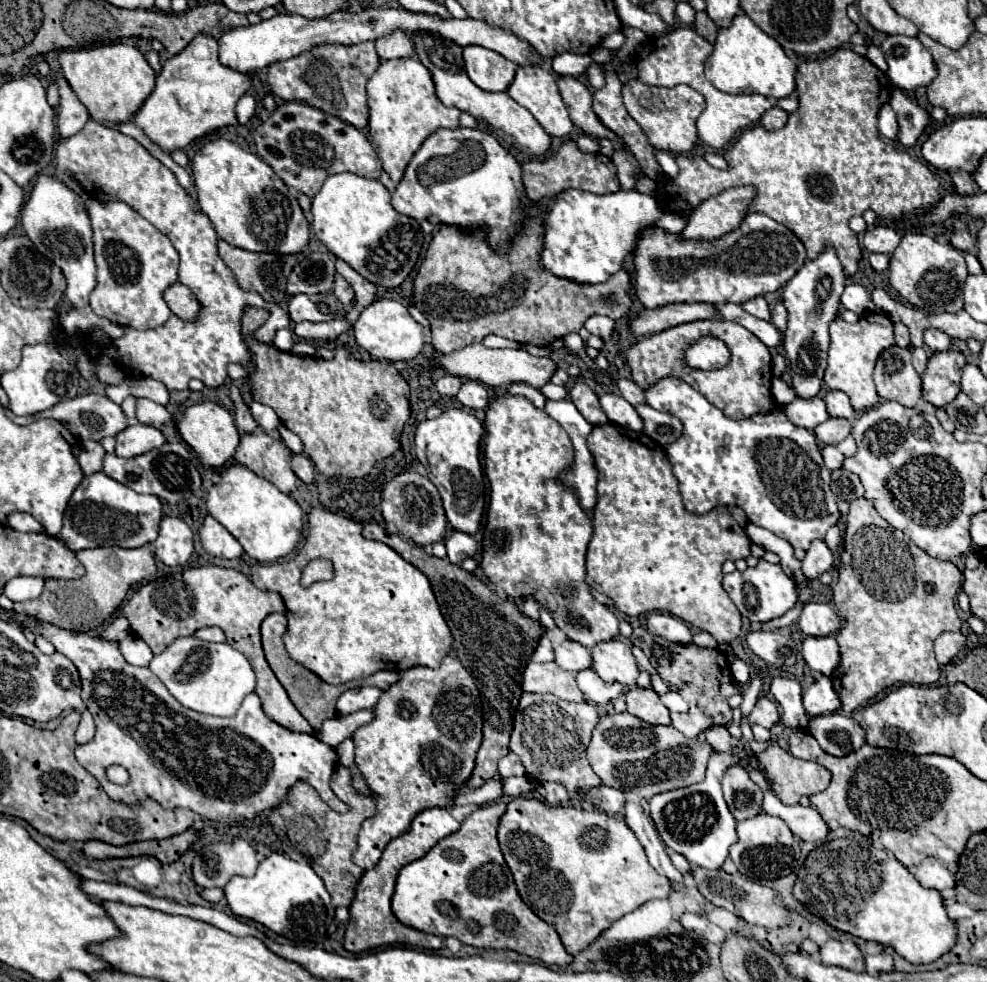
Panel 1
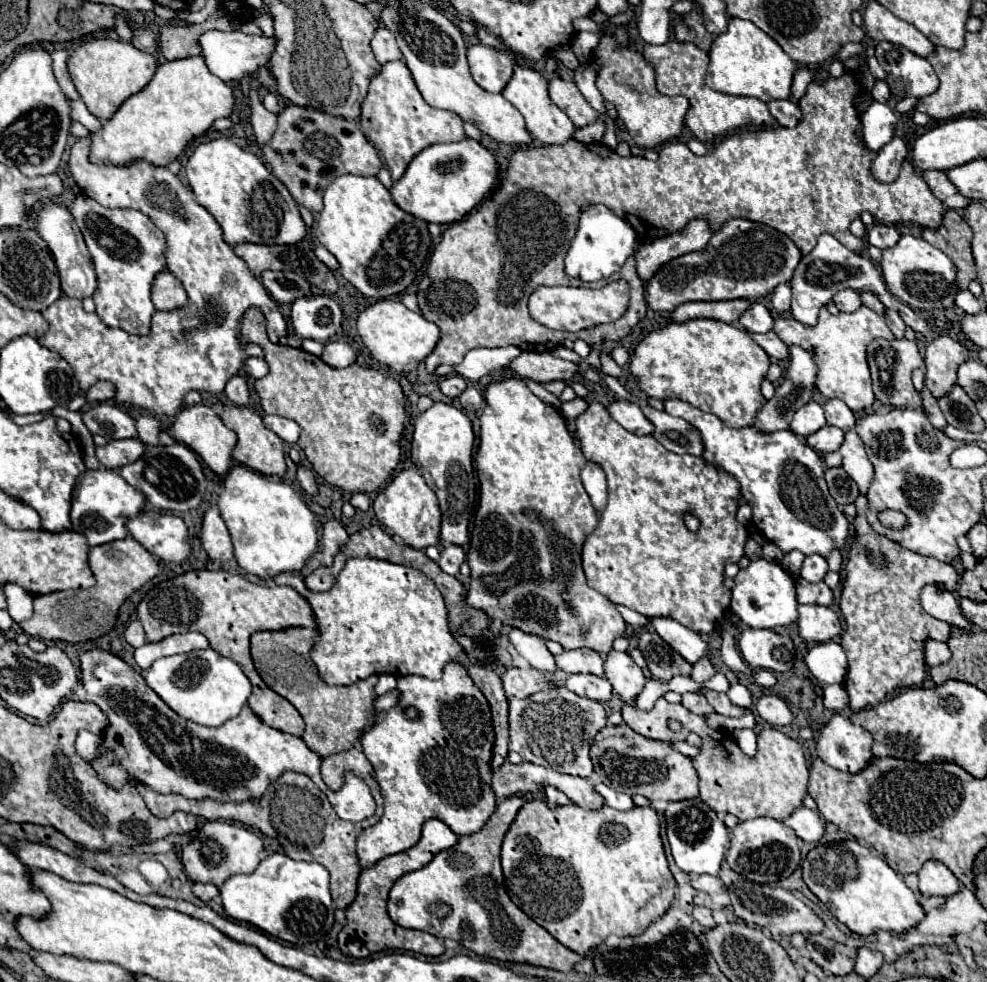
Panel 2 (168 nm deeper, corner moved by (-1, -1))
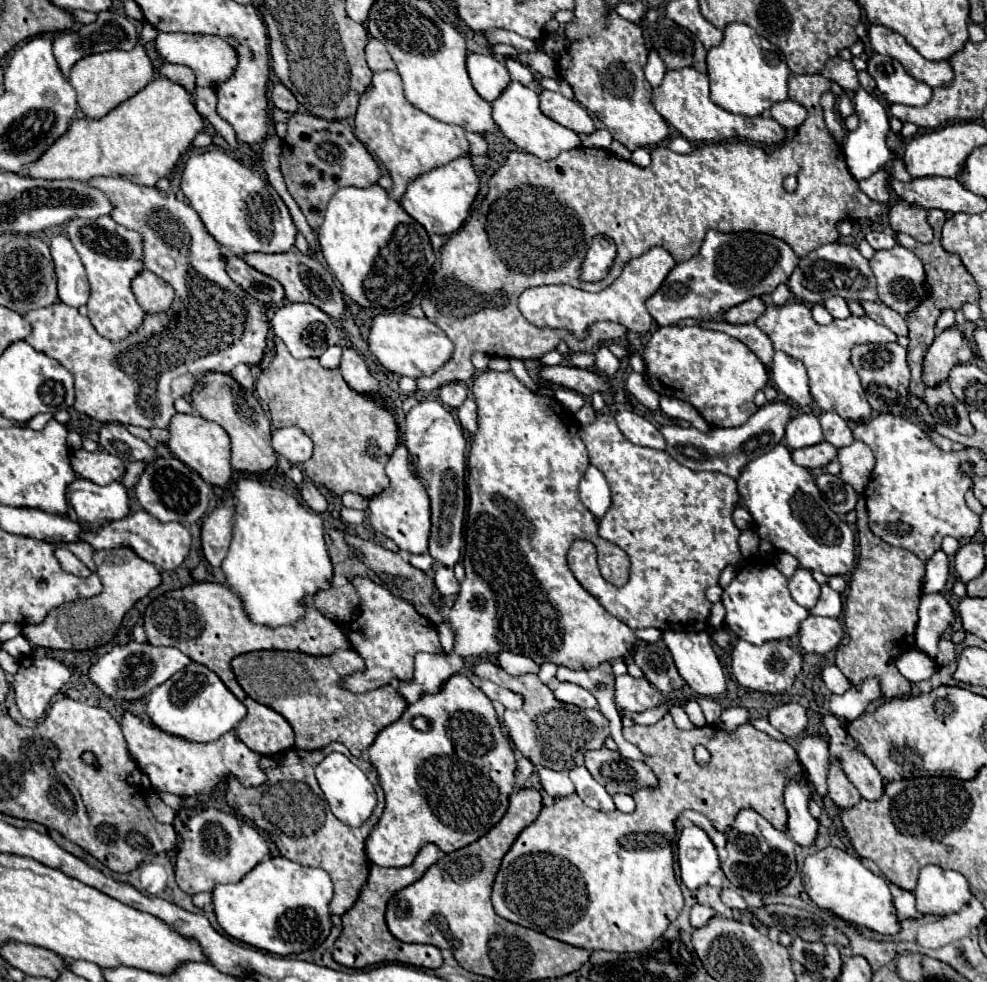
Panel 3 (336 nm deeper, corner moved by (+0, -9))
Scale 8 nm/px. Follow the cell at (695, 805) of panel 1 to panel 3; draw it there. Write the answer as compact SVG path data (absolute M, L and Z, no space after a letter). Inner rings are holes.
M686 826L678 838L678 864L682 882L688 890L708 884L710 876L718 870L720 860L710 836L698 826Z

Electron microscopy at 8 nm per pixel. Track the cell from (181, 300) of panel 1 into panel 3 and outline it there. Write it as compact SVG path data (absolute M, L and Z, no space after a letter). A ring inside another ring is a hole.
M142 270L136 276L136 282L132 282L132 288L136 300L148 314L166 312L174 302L174 288L150 270Z

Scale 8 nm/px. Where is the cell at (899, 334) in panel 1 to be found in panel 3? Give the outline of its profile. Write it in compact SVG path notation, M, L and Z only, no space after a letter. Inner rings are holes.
M862 302L862 308L866 310L866 314L868 314L874 322L890 328L896 336L908 336L906 320L904 320L900 314L896 314L894 310L890 310L888 306L884 306L884 304L880 304L880 302Z

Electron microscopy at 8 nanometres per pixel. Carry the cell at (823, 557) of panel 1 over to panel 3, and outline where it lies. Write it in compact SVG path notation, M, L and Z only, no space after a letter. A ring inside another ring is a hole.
M806 568L796 570L796 574L788 582L788 588L792 598L806 610L810 610L820 596L820 584L812 578L812 572Z

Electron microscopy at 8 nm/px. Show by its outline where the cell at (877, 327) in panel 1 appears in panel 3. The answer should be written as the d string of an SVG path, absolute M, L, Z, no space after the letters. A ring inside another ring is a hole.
M792 302L782 308L772 306L756 320L756 324L770 336L774 350L782 350L804 364L808 372L810 396L820 406L820 410L826 410L826 412L832 410L840 414L844 420L852 420L852 422L858 422L870 416L872 410L866 400L860 378L850 362L850 352L858 344L896 342L896 334L892 334L892 330L876 324L868 316L862 316L862 318L850 316L846 320L834 320L828 326L820 326L812 318L810 306L804 306L800 302Z

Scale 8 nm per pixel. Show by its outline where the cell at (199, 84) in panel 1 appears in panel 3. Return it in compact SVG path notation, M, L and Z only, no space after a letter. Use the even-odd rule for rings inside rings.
M162 76L100 120L72 120L68 134L64 134L36 166L28 166L28 176L48 180L72 178L82 182L94 176L126 176L136 184L154 186L158 182L156 178L164 178L172 172L182 152L194 142L202 128L204 116L196 110L192 92L180 82Z

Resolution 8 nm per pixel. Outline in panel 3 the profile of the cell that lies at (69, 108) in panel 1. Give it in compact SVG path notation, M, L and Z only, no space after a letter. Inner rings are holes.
M108 10L108 12L100 12L98 14L98 20L94 24L82 24L82 26L74 26L72 30L66 30L62 34L56 36L54 40L54 56L56 56L56 62L58 62L58 68L60 72L64 74L64 78L68 76L70 68L84 56L90 56L94 54L96 50L98 52L106 52L106 50L112 50L112 48L118 48L118 50L132 50L134 46L138 44L138 32L134 28L134 24L120 12L114 12L114 10Z

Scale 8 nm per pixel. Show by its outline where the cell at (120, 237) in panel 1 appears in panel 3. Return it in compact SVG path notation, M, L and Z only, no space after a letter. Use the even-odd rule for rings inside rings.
M110 216L72 218L66 230L68 238L82 258L92 286L88 300L90 322L94 324L96 332L108 340L118 342L122 338L128 338L142 326L146 318L146 312L132 292L132 280L144 270L144 240L140 232L116 224Z

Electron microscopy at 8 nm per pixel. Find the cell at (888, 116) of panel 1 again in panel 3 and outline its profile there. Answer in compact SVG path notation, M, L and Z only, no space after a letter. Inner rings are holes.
M862 88L856 92L854 98L856 104L856 114L860 118L860 126L852 132L848 132L846 136L846 146L844 146L844 158L848 162L848 170L856 180L864 180L868 176L872 176L876 170L880 170L882 166L888 164L890 160L890 150L886 146L886 138L890 132L890 122L888 122L888 114L882 108L880 102L876 102L868 92L864 92Z

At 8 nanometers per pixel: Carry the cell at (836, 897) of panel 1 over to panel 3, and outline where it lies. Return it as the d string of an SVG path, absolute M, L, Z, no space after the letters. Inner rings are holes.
M824 848L808 856L802 866L802 884L818 908L830 910L846 922L866 926L888 936L894 936L902 930L888 880L882 874L874 874L872 870L868 870L860 858L848 854L846 850Z

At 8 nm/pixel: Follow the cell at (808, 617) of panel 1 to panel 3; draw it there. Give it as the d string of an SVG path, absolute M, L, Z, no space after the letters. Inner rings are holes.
M808 616L800 624L800 644L806 652L826 654L828 650L836 648L842 640L842 626L836 618L824 616Z

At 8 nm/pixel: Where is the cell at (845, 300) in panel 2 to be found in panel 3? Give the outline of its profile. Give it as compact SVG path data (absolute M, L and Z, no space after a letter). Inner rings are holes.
M828 298L828 302L824 302L826 310L832 314L832 318L848 318L850 316L850 310L848 310L848 304L844 298Z

